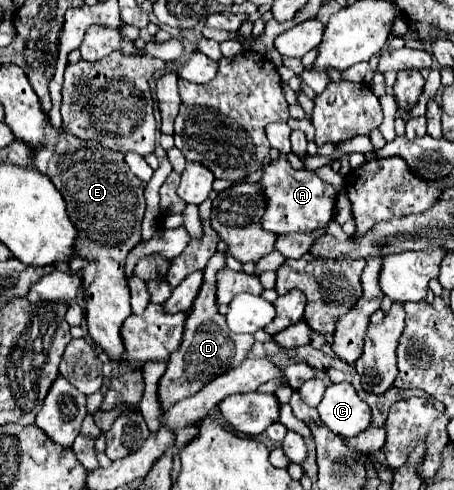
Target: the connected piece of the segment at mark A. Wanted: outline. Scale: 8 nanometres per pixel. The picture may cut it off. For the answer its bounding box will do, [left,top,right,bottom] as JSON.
[259,156,337,234]

